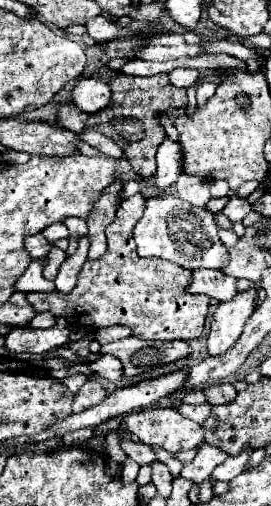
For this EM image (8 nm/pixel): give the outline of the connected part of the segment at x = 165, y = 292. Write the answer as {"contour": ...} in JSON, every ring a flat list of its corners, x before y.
{"contour":[[136,194,128,200,124,200,120,204,120,208,116,210,116,218,114,222,106,228,106,238,108,238,108,250,94,262,86,262,78,274,78,284,70,294,60,294,50,292,30,292,28,300,32,304,32,308,36,312,46,312,50,310,56,316,64,316,66,322,70,324,72,330,76,328,90,328,90,330,98,330,98,328,106,328,106,326,128,326,134,330,136,338,142,340,192,340,192,338,200,338,202,330,204,330,204,320,208,314,208,306,210,306,210,298,208,296,194,296,186,292,186,286,190,282,190,270,180,268,172,262,164,262,164,260,156,260,156,258,140,258,136,254,136,242,132,238,132,230,138,222,138,218,142,216,144,210,144,200,142,194]]}

